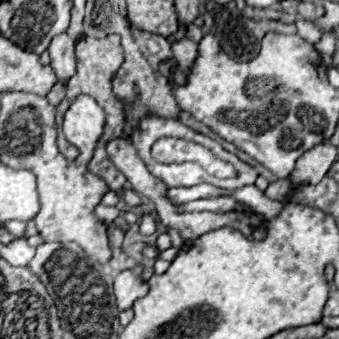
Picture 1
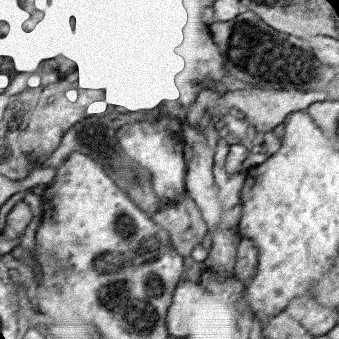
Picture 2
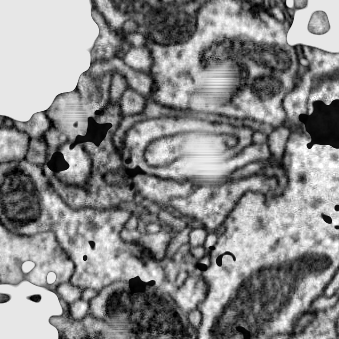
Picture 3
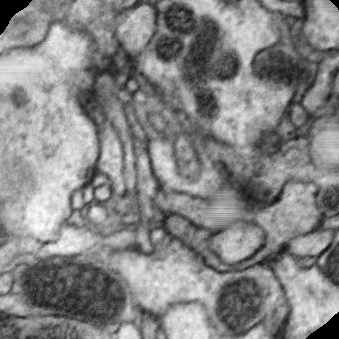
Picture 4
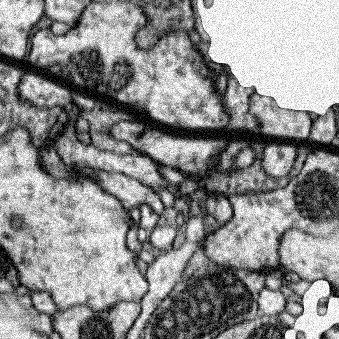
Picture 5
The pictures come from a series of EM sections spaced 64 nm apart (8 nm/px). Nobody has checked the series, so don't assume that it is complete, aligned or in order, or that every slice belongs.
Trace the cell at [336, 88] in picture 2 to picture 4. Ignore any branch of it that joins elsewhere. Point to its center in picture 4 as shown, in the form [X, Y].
[3, 284]

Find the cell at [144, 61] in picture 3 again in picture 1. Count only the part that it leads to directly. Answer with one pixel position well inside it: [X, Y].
[184, 50]

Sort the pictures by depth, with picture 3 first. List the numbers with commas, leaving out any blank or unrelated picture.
3, 1, 4, 5, 2

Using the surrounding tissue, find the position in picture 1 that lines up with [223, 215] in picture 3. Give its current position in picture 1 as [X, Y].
[197, 235]

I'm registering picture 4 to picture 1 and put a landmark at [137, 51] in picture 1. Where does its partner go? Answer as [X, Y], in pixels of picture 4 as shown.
[292, 169]

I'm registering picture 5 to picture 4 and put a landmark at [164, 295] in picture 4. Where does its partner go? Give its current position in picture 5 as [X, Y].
[260, 245]

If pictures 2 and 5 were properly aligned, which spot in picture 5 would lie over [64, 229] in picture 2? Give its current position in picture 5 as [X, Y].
[174, 62]

